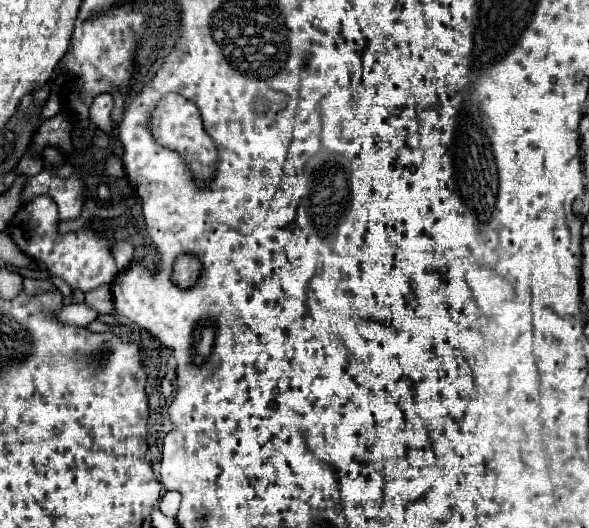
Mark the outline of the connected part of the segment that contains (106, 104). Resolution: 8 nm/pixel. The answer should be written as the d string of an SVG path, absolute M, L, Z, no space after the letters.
M101 94L91 104L91 122L97 124L107 134L111 134L111 128L113 128L111 118L109 118L111 108L113 108L113 96L111 94Z

